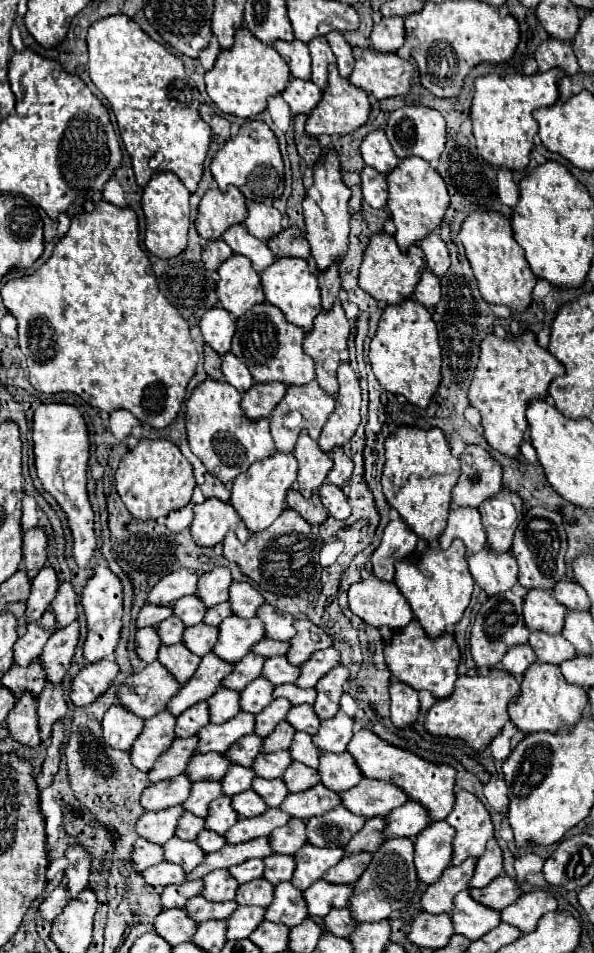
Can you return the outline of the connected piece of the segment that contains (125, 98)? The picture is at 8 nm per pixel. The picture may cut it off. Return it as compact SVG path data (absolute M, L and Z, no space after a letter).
M114 14L94 22L86 42L90 52L90 80L114 110L122 142L132 156L136 182L140 186L148 184L156 172L148 162L156 152L162 152L164 160L158 172L174 172L194 192L202 178L212 130L198 114L200 94L196 84L186 78L184 62L152 40L126 14Z

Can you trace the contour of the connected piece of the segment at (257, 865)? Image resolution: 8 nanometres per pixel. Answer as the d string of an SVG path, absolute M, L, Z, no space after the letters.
M252 858L252 860L246 860L242 864L236 864L230 868L232 876L244 884L244 882L250 882L250 880L256 880L264 874L264 860L262 858Z

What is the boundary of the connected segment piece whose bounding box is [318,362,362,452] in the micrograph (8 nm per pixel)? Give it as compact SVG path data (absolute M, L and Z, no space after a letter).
M342 362L338 368L338 384L340 390L336 394L336 408L318 438L324 452L330 452L334 446L344 446L360 424L360 384L358 374L348 362Z

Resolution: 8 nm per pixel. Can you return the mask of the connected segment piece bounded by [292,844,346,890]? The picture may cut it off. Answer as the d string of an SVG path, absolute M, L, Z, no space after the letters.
M306 844L296 852L296 872L292 878L292 884L300 890L310 888L316 880L324 876L324 872L332 866L336 866L344 858L344 848L316 848L312 844Z

